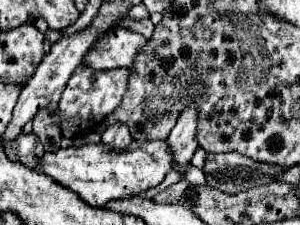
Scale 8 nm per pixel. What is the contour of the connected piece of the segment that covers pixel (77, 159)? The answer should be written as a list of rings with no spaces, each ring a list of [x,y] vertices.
[[[166,139],[160,141],[132,141],[130,149],[114,151],[106,145],[82,145],[66,147],[54,153],[44,153],[36,157],[36,171],[50,175],[60,185],[78,193],[82,201],[92,207],[104,207],[112,199],[132,197],[150,187],[156,187],[164,181],[166,173],[174,167],[174,151]]]

